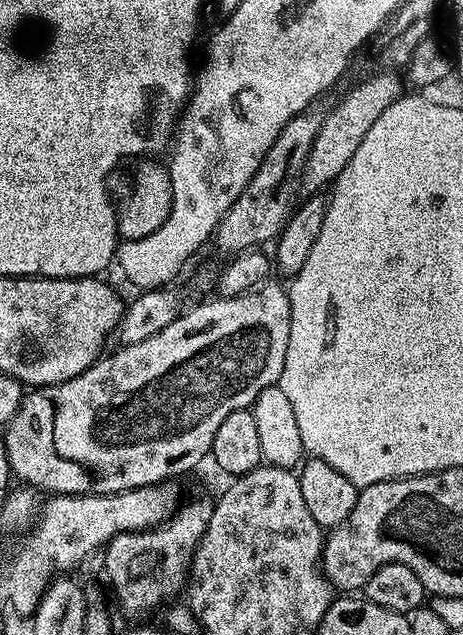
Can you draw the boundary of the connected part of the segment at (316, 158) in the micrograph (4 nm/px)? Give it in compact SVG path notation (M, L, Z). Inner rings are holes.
M379 70L376 73L376 76L371 76L349 89L336 102L331 113L327 112L323 116L301 173L301 188L304 188L304 193L315 194L333 184L341 170L345 170L349 158L357 154L361 138L369 134L369 126L373 126L373 122L377 122L377 118L381 118L381 114L385 114L385 110L389 110L393 102L405 95L405 80L402 75L391 70Z

